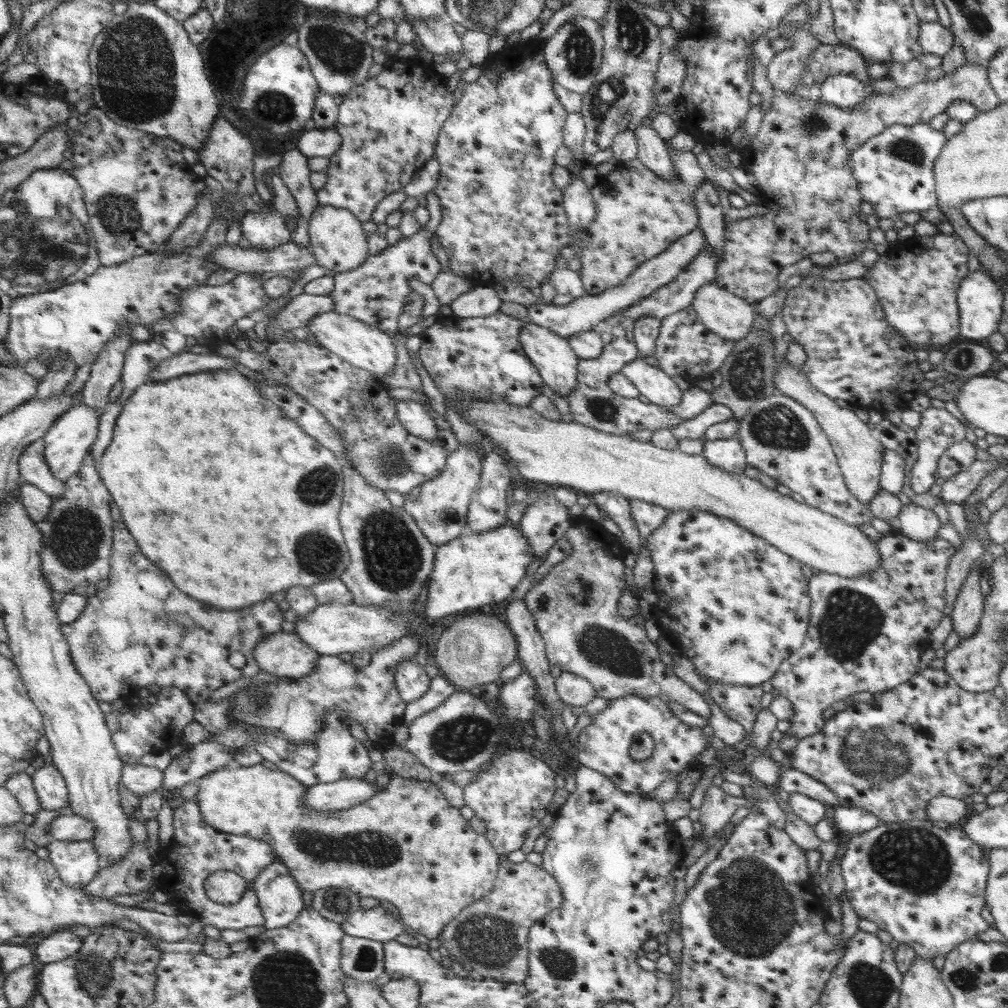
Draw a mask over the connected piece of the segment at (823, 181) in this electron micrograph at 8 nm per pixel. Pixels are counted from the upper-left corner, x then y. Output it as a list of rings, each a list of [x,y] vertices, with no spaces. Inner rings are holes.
[[[965,64],[957,68],[949,76],[941,76],[935,82],[919,82],[907,88],[895,88],[891,94],[875,94],[867,98],[863,106],[853,110],[837,110],[831,104],[821,100],[811,102],[807,98],[799,98],[795,92],[775,92],[767,112],[763,112],[759,130],[749,138],[749,144],[741,148],[741,164],[739,168],[751,174],[757,182],[757,192],[761,192],[761,206],[767,210],[761,216],[749,216],[725,226],[723,232],[723,254],[717,264],[715,284],[743,302],[757,306],[761,298],[771,296],[777,286],[777,274],[781,268],[791,266],[799,260],[809,258],[815,252],[833,252],[837,258],[851,256],[855,252],[865,250],[865,242],[869,240],[869,228],[865,222],[857,218],[859,204],[865,202],[859,194],[859,186],[851,172],[851,152],[863,146],[869,138],[885,130],[887,126],[917,126],[927,124],[937,114],[945,114],[947,106],[955,100],[971,104],[977,112],[989,112],[997,108],[1001,102],[997,94],[991,90],[987,82],[985,68]]]

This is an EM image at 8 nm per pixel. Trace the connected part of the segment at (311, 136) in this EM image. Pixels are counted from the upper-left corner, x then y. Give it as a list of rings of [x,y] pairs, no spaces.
[[[311,124],[309,128],[305,128],[303,132],[297,134],[297,150],[303,152],[309,158],[315,156],[323,156],[323,158],[331,158],[333,154],[337,154],[343,146],[343,136],[335,130],[335,128],[317,128],[315,124]]]

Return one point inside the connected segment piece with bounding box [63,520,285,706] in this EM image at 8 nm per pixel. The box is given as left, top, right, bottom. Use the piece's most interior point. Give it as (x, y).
(141, 630)

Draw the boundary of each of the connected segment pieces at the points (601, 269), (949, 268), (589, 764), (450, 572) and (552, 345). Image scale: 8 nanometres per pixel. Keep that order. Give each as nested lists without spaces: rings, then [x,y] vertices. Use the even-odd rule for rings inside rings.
[[[637,158],[617,162],[617,166],[591,188],[591,196],[597,206],[597,216],[587,228],[589,234],[579,256],[581,270],[577,272],[587,296],[619,286],[637,266],[665,252],[675,240],[685,238],[685,234],[699,226],[693,194],[687,194],[683,184],[671,186],[663,182]]]
[[[911,236],[889,246],[861,276],[877,294],[885,322],[911,346],[921,350],[945,350],[959,338],[957,288],[965,278],[969,248],[957,236]]]
[[[625,696],[609,700],[607,708],[591,716],[593,722],[577,736],[577,762],[585,768],[605,774],[617,788],[625,794],[651,796],[651,792],[665,780],[675,778],[687,766],[695,766],[693,758],[705,750],[707,738],[699,728],[689,728],[681,724],[669,706],[659,698],[639,698]],[[635,732],[649,732],[653,738],[653,754],[645,760],[633,760],[629,756],[631,736]]]
[[[505,520],[501,528],[489,532],[473,532],[471,536],[457,538],[437,550],[437,566],[427,586],[427,618],[445,618],[455,612],[481,608],[487,604],[501,604],[515,592],[519,582],[527,576],[529,564],[533,564],[535,552],[529,538],[521,530],[521,522],[515,526]]]
[[[533,322],[521,332],[521,342],[525,344],[527,356],[539,368],[545,384],[563,400],[569,398],[577,386],[579,364],[579,356],[575,356],[569,342],[557,332]]]

